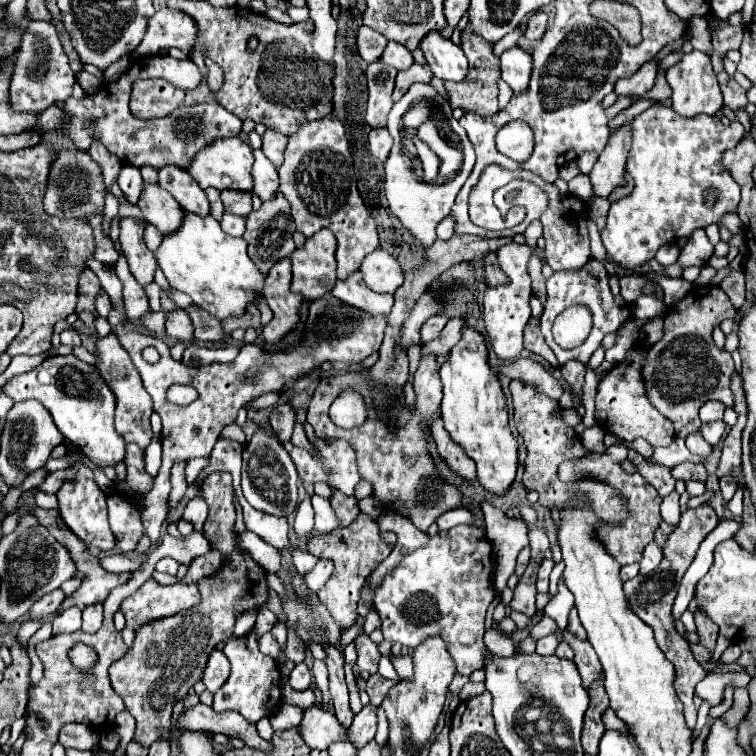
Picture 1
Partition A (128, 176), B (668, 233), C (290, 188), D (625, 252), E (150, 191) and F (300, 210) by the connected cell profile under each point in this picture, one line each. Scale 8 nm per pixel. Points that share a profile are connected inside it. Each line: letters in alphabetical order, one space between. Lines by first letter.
A
B D
C F
E

